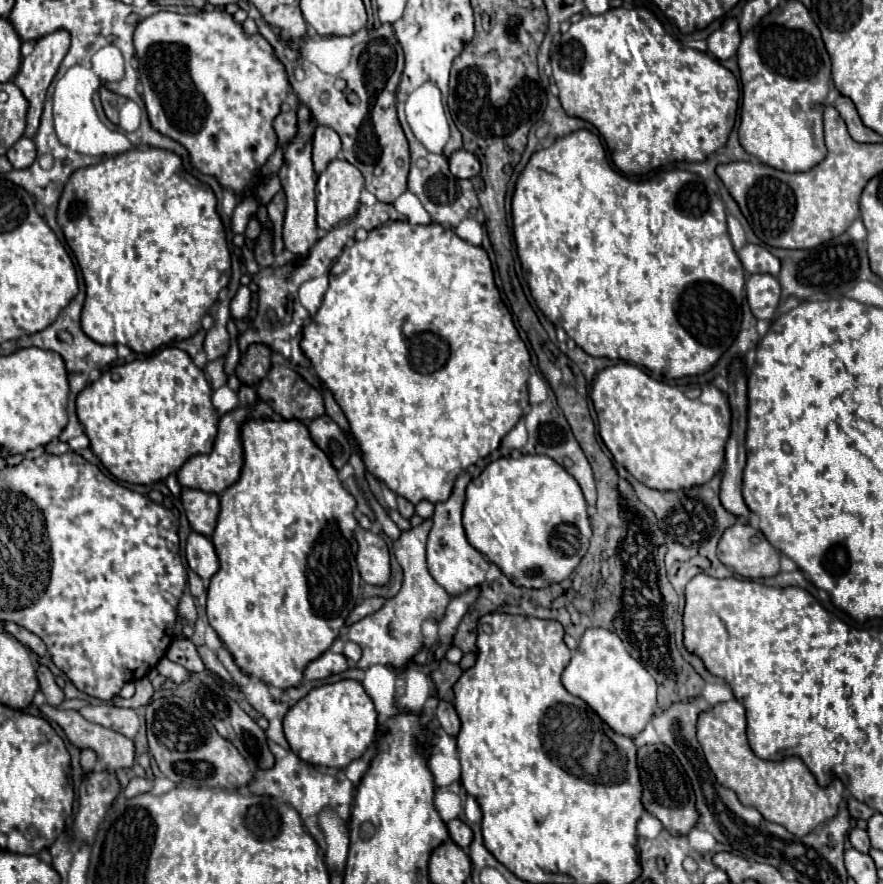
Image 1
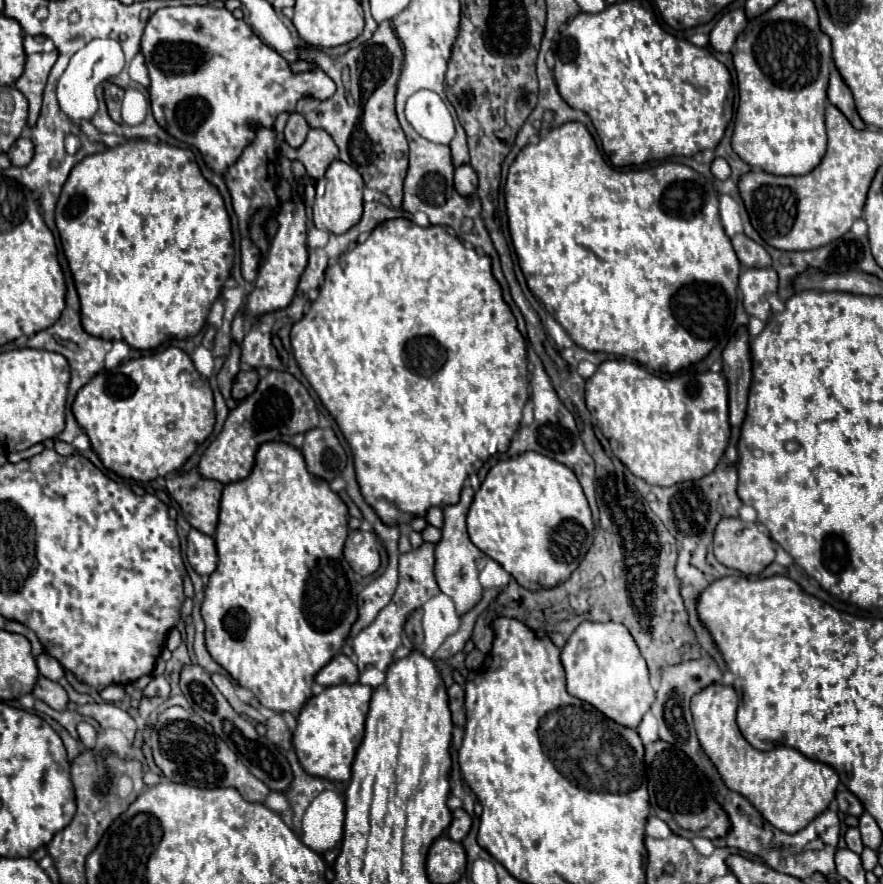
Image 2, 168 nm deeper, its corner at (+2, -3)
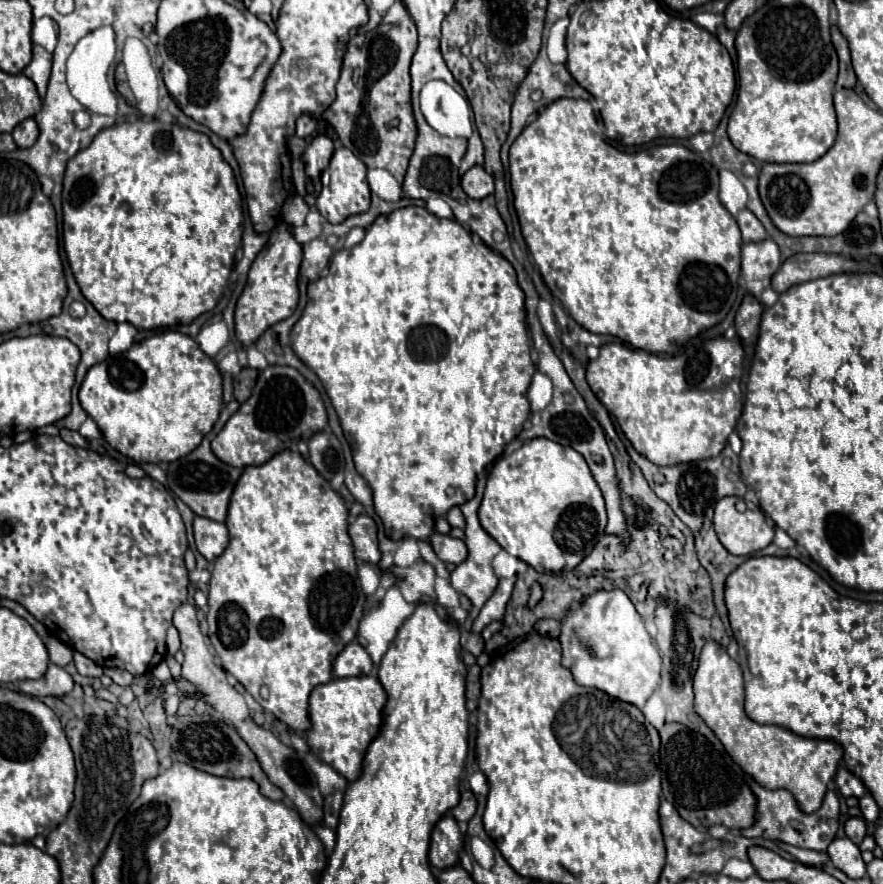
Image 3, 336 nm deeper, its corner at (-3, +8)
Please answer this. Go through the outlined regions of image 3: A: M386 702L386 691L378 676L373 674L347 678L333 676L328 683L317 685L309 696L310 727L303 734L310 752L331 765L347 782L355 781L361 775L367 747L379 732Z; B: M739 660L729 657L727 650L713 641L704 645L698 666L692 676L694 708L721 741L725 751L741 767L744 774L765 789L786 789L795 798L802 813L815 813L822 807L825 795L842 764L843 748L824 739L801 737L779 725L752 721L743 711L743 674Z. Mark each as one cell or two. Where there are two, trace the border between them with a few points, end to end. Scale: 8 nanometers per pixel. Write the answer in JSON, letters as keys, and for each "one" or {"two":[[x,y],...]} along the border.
{"A":"one","B":"one"}

